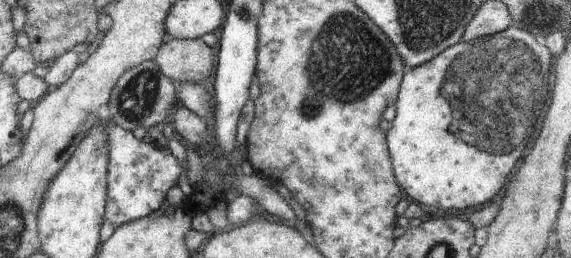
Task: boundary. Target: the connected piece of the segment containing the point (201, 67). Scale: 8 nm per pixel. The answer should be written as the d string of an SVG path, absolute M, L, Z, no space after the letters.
M166 38L154 60L164 76L179 85L202 83L214 68L212 49L202 39Z

